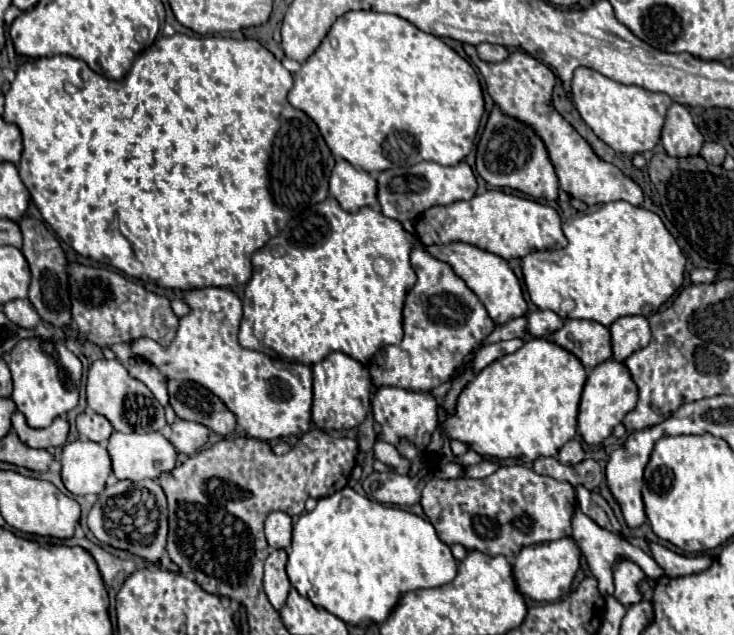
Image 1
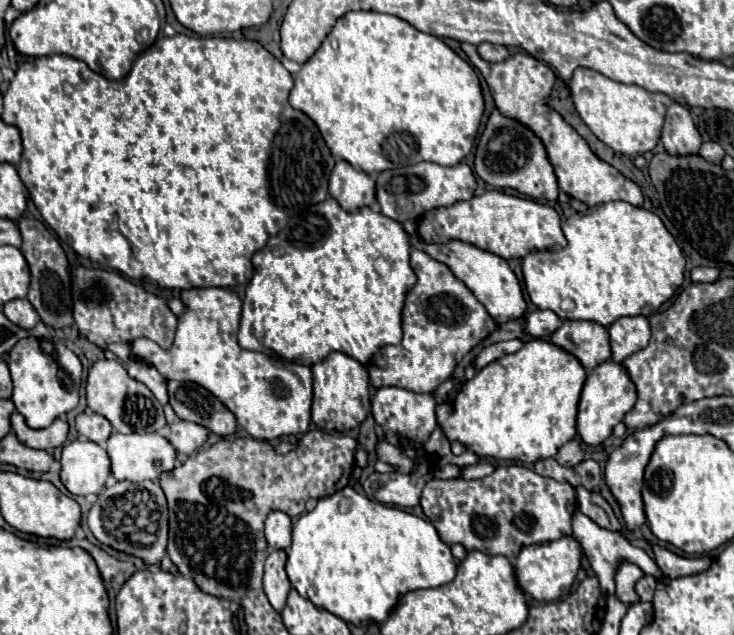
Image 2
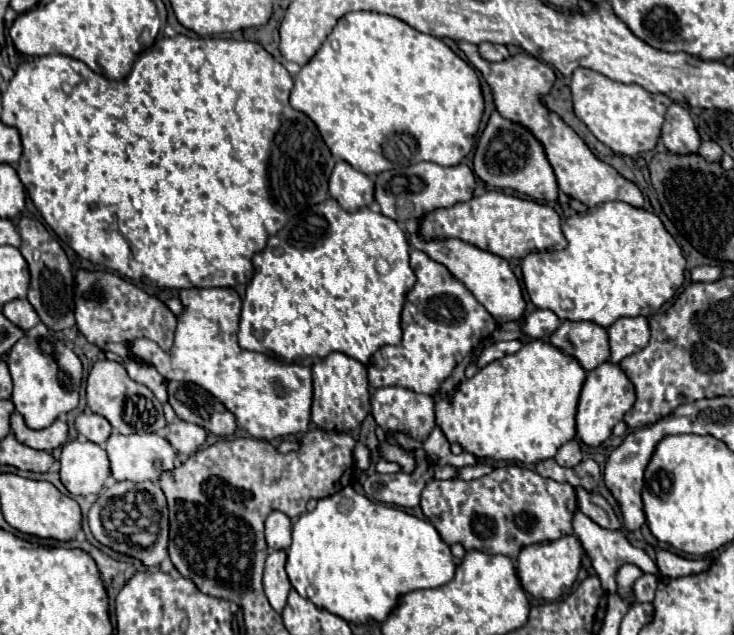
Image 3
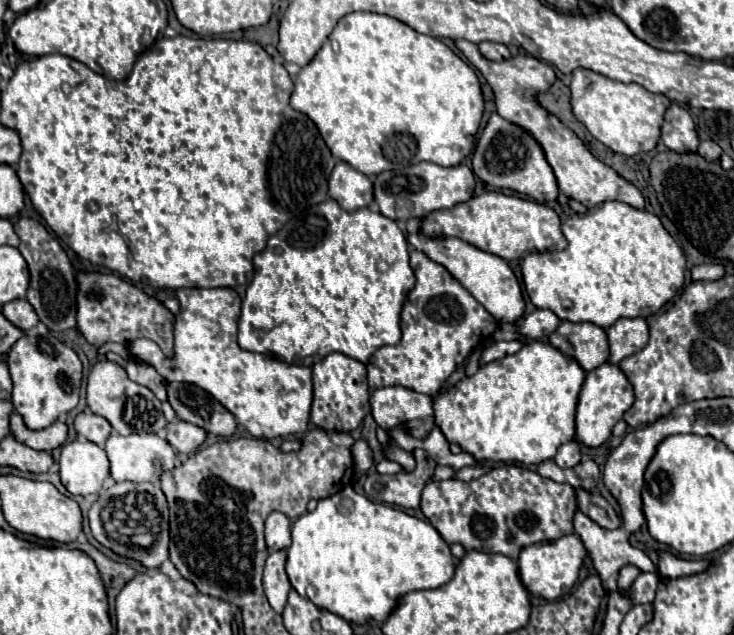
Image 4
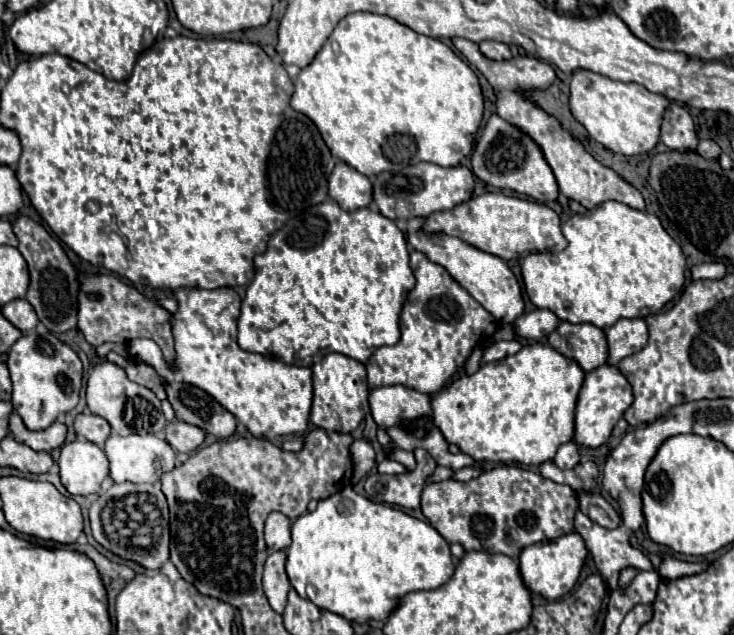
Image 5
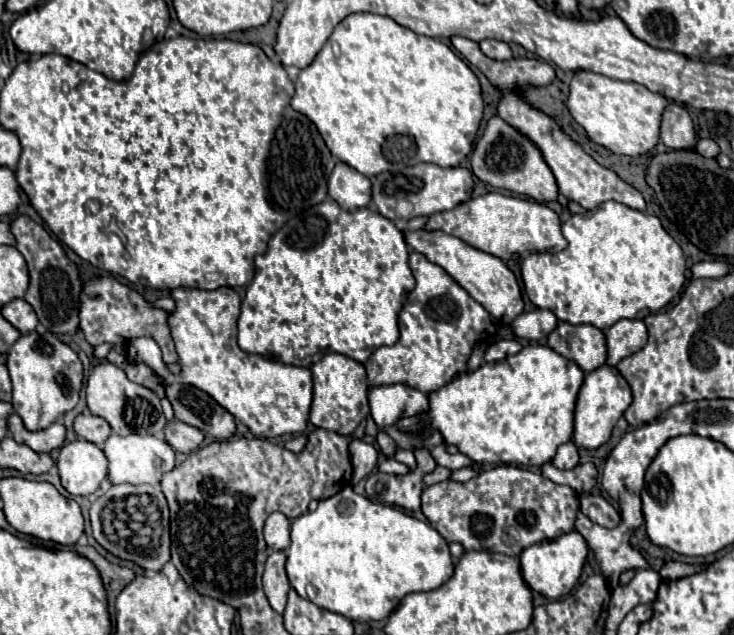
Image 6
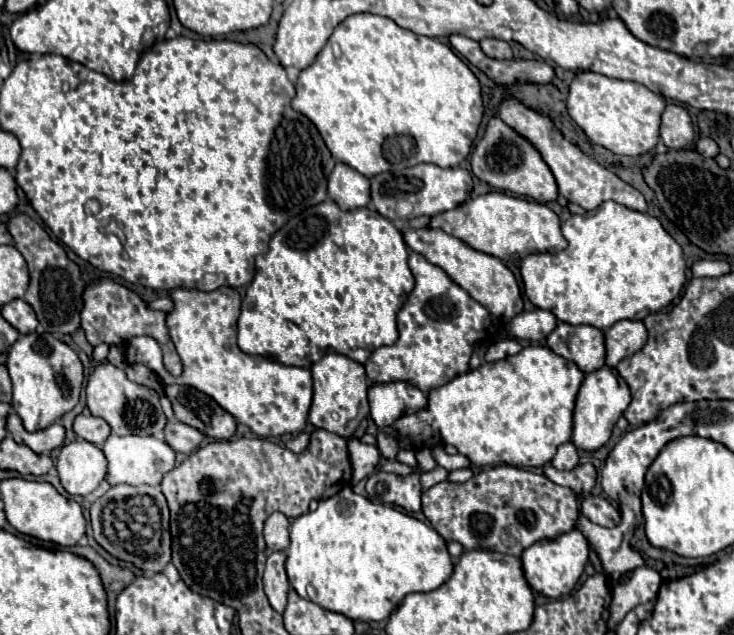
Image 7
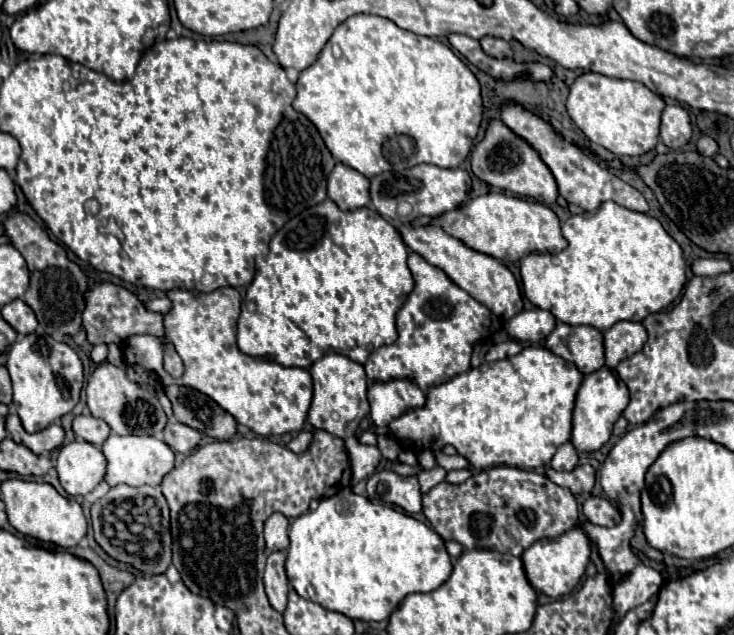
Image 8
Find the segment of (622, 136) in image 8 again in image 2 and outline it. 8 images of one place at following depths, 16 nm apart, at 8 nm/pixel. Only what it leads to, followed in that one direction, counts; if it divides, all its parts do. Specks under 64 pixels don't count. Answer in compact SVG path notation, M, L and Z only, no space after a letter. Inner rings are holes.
M590 68L574 70L570 90L572 90L572 102L580 118L598 136L598 140L608 144L612 150L620 154L636 156L652 150L658 144L668 104L672 104L670 96L652 94L634 84L626 86L626 84L614 82Z

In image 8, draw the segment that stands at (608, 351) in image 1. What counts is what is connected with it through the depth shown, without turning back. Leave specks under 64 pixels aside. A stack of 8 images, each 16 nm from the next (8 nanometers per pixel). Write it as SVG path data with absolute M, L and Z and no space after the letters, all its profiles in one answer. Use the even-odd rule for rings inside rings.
M558 322L546 338L546 348L576 364L582 374L590 374L604 366L604 336L592 326L570 326Z

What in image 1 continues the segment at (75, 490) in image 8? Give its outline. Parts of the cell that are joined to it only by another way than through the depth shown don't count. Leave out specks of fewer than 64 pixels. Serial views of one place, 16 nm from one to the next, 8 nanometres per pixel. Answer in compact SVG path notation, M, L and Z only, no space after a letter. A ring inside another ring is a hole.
M76 440L62 452L62 482L72 494L100 494L112 472L112 460L104 446L92 440Z

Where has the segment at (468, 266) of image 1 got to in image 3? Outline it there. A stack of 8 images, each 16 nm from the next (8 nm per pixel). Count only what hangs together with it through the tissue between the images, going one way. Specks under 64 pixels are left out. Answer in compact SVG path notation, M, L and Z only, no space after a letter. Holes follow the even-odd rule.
M412 234L410 244L418 250L424 250L432 260L444 264L464 286L480 300L480 304L492 314L496 322L510 322L524 316L526 302L522 298L522 288L514 272L510 270L508 262L496 254L484 252L472 244L466 244L462 240L446 240L446 242L426 242L420 234Z

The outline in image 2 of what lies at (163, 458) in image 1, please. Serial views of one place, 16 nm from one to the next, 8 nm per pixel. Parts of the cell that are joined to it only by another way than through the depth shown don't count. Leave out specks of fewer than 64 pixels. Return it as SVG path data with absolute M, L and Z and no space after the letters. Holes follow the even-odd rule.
M112 432L112 436L108 438L108 444L106 444L106 450L112 460L112 474L116 476L116 480L130 480L130 482L154 480L156 482L158 476L162 472L172 470L174 462L176 462L174 446L158 432L150 432L150 434Z

